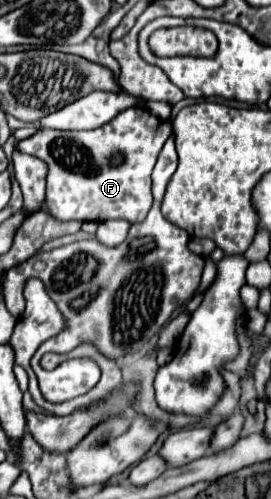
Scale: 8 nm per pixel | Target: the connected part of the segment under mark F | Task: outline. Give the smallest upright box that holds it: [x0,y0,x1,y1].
[16,105,170,223]

